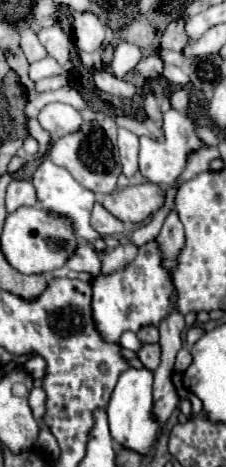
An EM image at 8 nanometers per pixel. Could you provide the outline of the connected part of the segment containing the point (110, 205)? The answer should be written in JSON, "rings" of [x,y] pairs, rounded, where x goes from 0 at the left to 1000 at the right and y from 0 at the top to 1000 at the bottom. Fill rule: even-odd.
{"rings":[[[642,390],[473,415],[447,424],[447,437],[535,475],[615,480],[730,437],[730,407],[704,394]]]}

